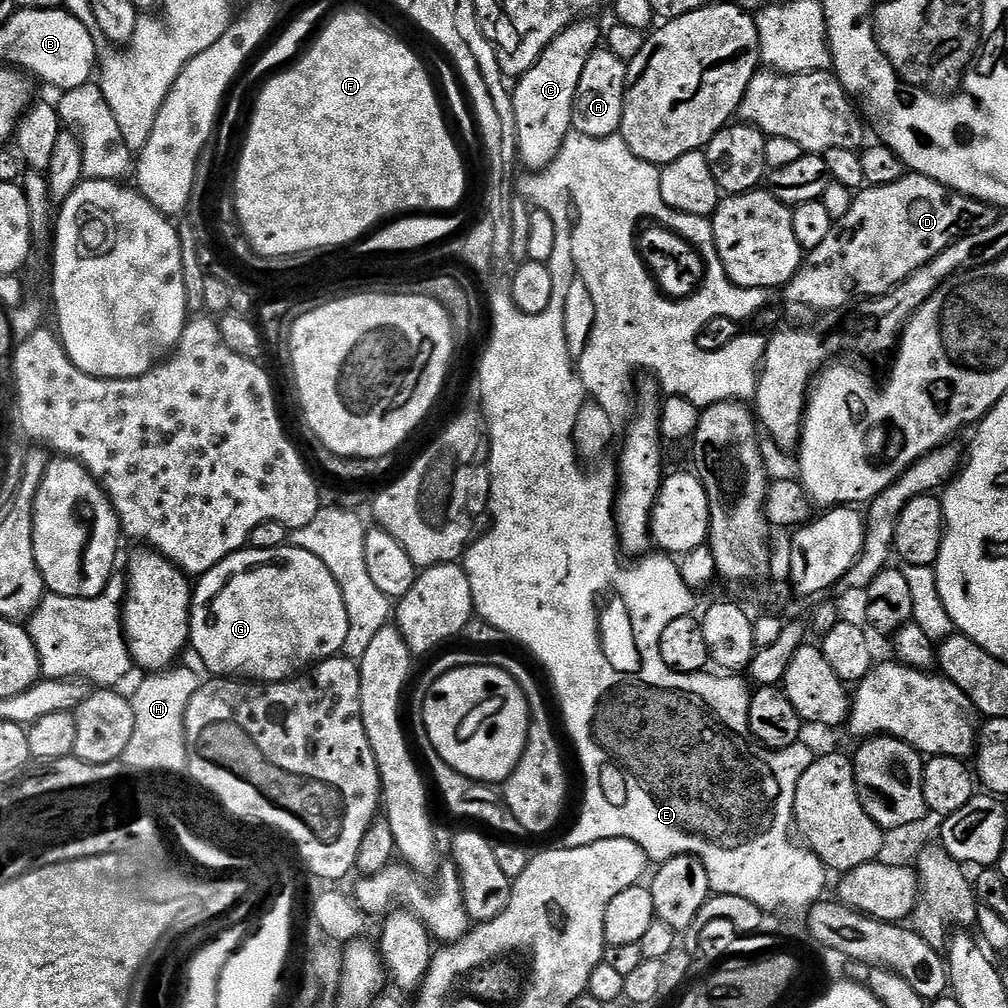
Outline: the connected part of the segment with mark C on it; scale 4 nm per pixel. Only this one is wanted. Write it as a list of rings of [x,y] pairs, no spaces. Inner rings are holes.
[[[581,18],[569,26],[562,34],[542,50],[538,62],[526,70],[515,81],[511,89],[514,106],[514,122],[518,130],[518,160],[529,173],[543,171],[555,160],[562,148],[563,140],[572,132],[572,107],[574,94],[578,94],[578,81],[582,79],[582,69],[586,58],[602,40],[602,28],[592,18]]]

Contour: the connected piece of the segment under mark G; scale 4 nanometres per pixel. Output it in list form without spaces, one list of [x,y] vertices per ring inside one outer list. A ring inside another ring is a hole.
[[[285,546],[274,550],[258,550],[247,547],[242,552],[236,552],[227,556],[218,566],[214,566],[204,576],[195,581],[192,593],[192,610],[188,617],[188,631],[190,633],[191,651],[200,655],[200,660],[209,668],[211,675],[216,678],[243,678],[248,682],[263,682],[265,684],[277,684],[279,680],[291,680],[293,676],[303,673],[305,670],[317,665],[322,660],[329,660],[332,656],[341,655],[346,642],[346,630],[348,619],[346,618],[346,602],[342,602],[342,590],[338,582],[334,582],[334,574],[301,548]]]

